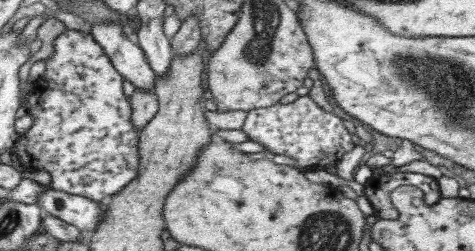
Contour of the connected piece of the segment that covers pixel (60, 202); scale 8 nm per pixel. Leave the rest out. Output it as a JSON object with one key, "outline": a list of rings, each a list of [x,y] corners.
{"outline":[[[52,188],[38,194],[37,204],[44,214],[50,214],[78,229],[96,229],[106,214],[106,207],[96,201]]]}

